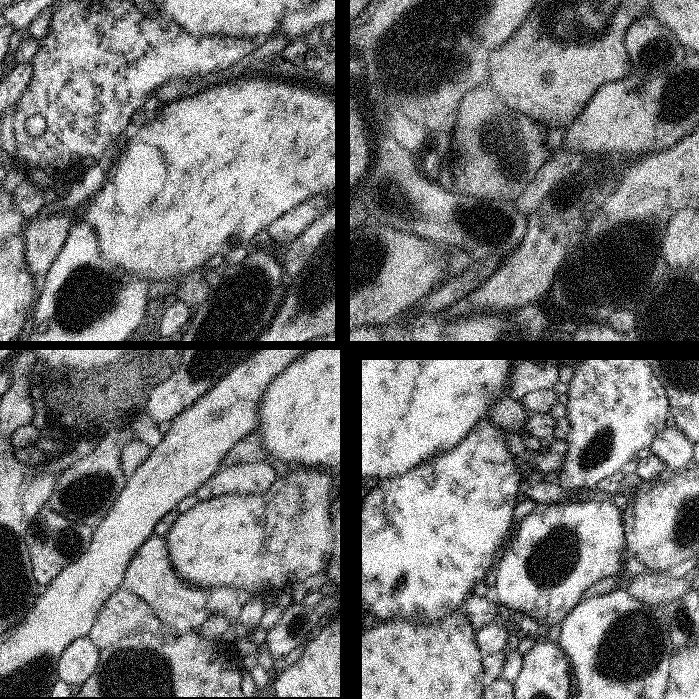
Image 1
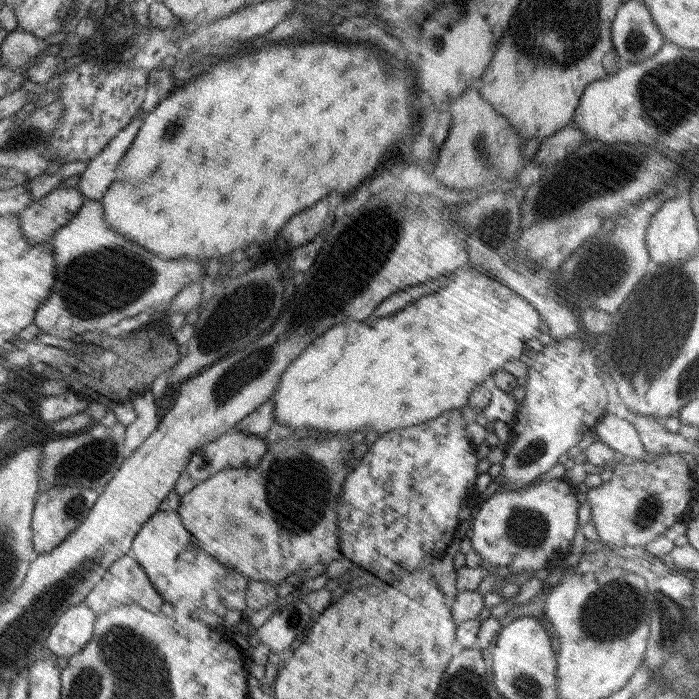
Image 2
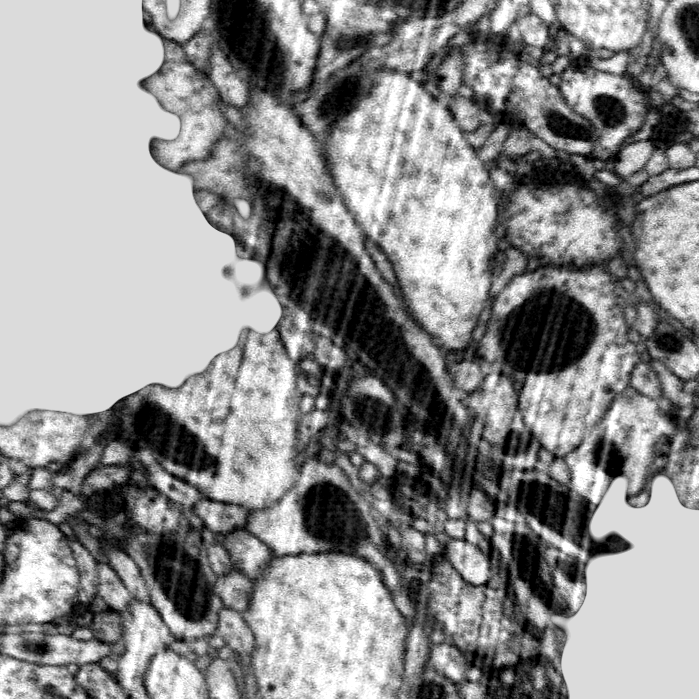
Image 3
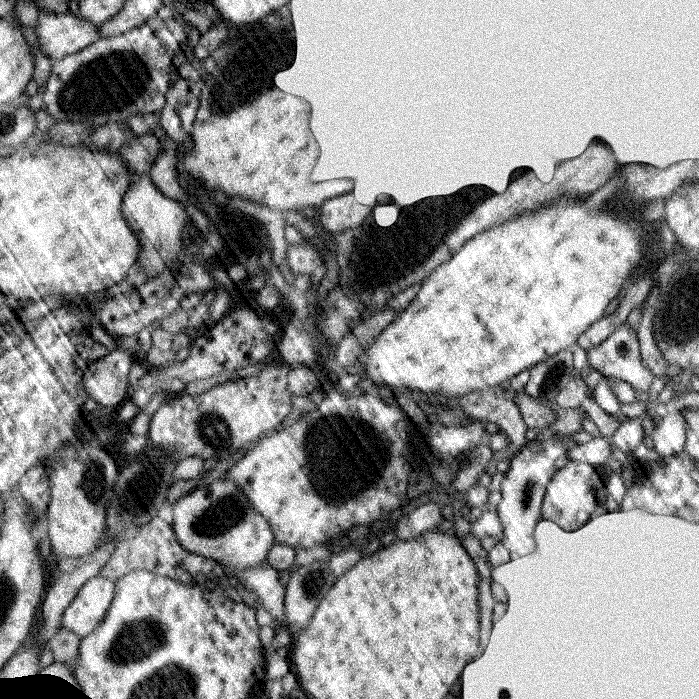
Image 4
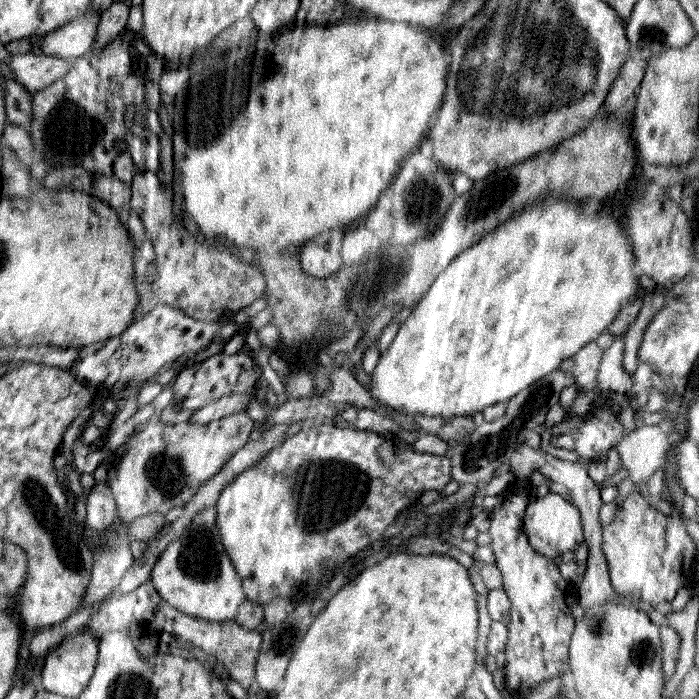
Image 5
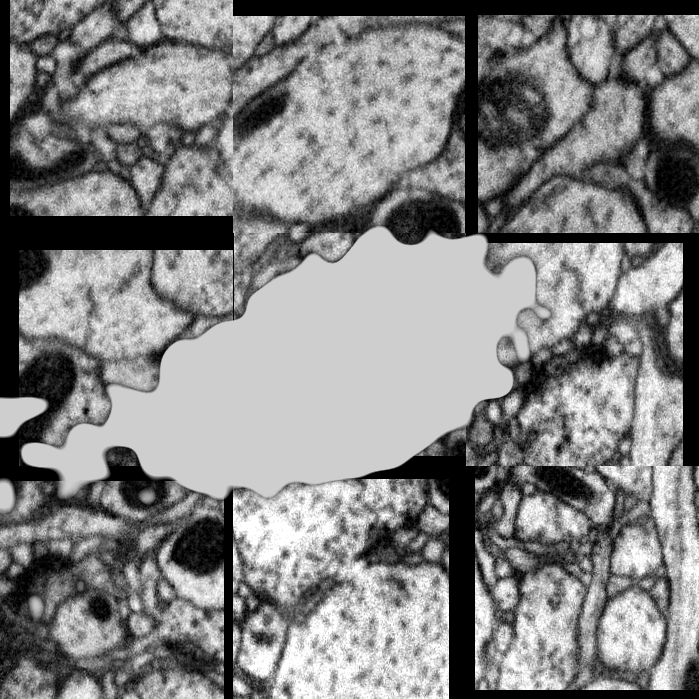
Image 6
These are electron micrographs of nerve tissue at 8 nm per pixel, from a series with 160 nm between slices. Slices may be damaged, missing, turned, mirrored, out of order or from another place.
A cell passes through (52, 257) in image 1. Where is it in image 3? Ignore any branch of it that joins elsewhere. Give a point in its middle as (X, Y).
(248, 553)

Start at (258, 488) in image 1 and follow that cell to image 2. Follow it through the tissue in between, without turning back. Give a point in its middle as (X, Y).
(234, 450)

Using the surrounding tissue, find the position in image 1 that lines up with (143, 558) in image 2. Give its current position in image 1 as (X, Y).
(141, 584)

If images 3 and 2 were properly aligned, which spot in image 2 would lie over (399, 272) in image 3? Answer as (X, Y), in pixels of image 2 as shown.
(365, 331)

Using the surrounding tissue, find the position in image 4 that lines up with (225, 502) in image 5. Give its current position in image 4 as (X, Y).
(258, 455)

